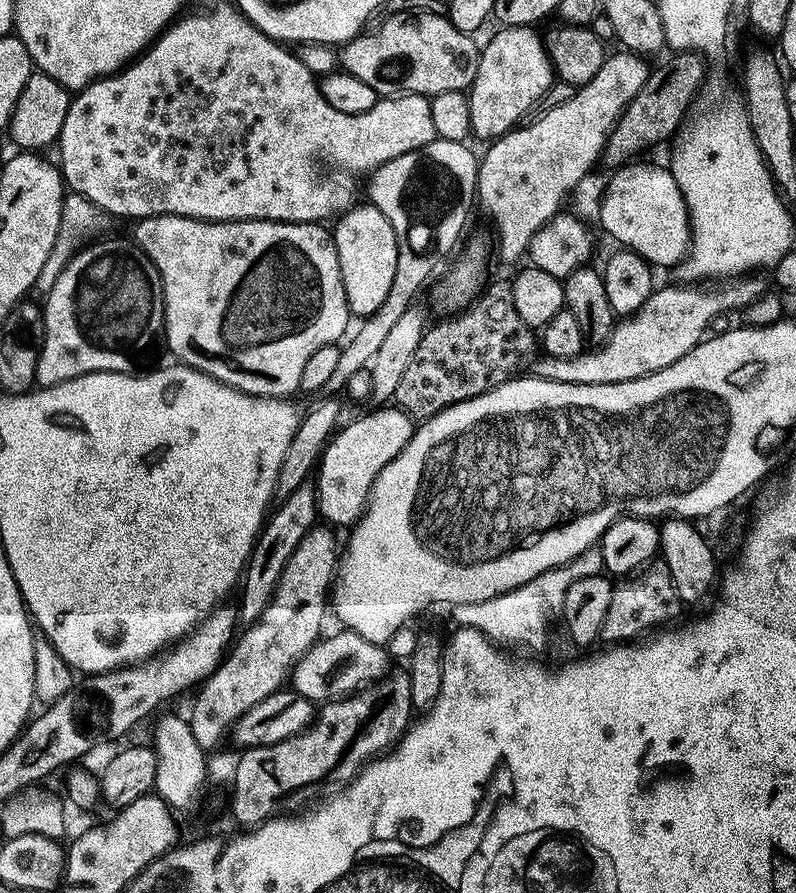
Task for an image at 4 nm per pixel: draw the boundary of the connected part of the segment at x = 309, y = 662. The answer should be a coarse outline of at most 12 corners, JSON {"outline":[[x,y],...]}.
{"outline":[[357,632],[325,637],[295,666],[296,694],[329,699],[350,665],[366,686],[389,675],[388,650]]}

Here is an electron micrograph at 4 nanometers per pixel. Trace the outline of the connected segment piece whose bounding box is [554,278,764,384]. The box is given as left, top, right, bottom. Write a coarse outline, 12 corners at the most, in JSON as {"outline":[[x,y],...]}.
{"outline":[[756,278],[653,291],[593,356],[555,365],[570,384],[621,384],[682,362]]}

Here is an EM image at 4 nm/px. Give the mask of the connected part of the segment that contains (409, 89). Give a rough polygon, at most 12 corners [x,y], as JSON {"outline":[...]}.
{"outline":[[436,10],[343,45],[382,98],[467,93],[481,45]]}

